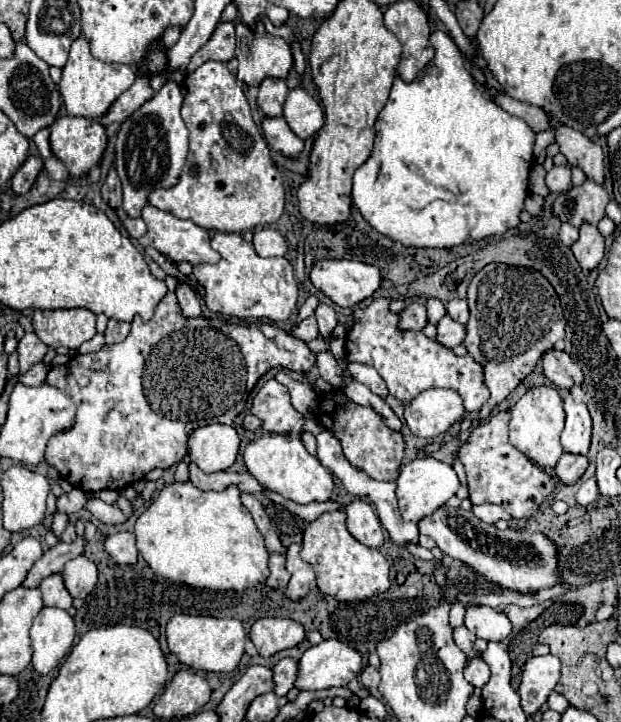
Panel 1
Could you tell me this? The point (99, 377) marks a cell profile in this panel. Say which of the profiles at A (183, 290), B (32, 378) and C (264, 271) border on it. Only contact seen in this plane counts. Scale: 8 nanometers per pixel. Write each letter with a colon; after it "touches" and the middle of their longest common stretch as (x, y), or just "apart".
A: touches (180, 308)
B: touches (46, 374)
C: touches (252, 319)

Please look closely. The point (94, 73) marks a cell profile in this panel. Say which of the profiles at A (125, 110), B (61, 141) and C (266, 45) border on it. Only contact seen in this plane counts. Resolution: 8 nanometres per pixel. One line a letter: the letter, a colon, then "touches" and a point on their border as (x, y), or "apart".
A: touches (118, 97)
B: touches (82, 116)
C: apart

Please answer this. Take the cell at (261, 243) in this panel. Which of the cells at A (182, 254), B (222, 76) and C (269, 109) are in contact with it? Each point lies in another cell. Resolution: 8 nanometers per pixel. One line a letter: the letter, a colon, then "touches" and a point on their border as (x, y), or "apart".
A: apart
B: touches (261, 227)
C: apart

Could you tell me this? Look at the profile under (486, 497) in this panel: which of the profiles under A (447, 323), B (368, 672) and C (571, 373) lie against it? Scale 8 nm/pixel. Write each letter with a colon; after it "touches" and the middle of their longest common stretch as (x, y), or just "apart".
A: apart
B: apart
C: apart

